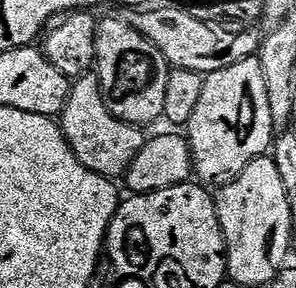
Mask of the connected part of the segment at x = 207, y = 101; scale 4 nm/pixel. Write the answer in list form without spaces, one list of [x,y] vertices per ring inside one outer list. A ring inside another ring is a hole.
[[[259,56],[248,57],[225,70],[214,71],[205,76],[198,108],[194,115],[190,115],[190,123],[186,126],[193,174],[204,183],[231,181],[254,159],[271,150],[274,144],[272,132],[266,78],[262,76]]]

